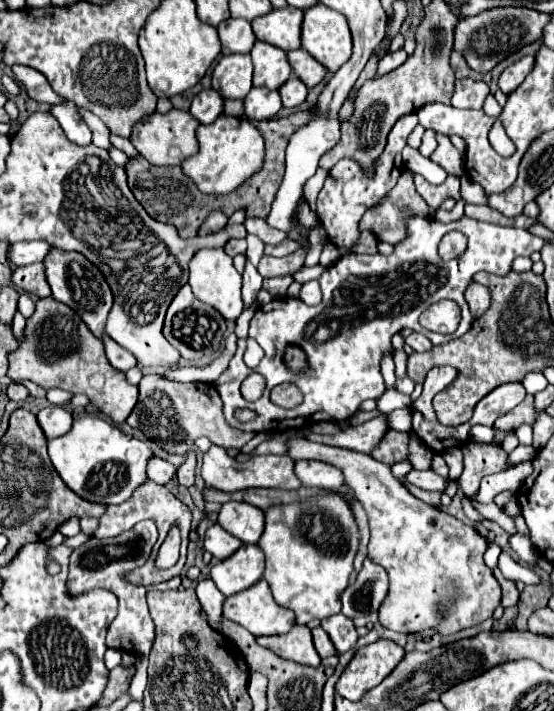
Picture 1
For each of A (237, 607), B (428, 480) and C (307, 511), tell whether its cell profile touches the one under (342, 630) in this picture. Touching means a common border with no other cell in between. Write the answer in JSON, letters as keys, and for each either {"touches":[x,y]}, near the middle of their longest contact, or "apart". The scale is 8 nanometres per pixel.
{"A":"apart","B":"apart","C":{"touches":[330,616]}}

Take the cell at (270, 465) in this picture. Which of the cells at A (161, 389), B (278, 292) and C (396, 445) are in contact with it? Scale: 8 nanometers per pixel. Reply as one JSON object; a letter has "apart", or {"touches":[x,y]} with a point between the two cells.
{"A":{"touches":[219,446]},"B":"apart","C":"apart"}

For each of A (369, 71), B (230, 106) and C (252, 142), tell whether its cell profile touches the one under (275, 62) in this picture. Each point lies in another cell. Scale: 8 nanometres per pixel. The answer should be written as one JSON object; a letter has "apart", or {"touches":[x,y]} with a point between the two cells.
{"A":"apart","B":"apart","C":"apart"}

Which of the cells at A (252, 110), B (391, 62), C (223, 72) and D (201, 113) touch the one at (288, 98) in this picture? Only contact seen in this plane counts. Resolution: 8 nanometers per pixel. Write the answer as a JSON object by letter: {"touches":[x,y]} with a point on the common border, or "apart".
{"A":{"touches":[280,97]},"B":"apart","C":"apart","D":"apart"}

